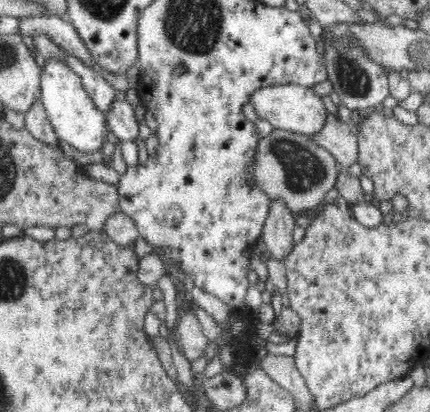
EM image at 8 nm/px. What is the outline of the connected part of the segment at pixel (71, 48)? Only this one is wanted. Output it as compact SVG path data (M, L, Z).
M22 17L19 20L20 27L18 29L24 37L47 35L54 41L54 46L64 50L64 53L84 62L96 63L77 35L76 28L72 27L67 17Z

